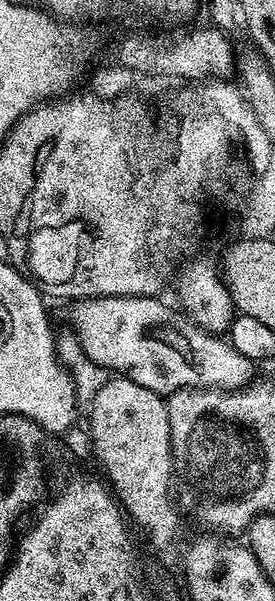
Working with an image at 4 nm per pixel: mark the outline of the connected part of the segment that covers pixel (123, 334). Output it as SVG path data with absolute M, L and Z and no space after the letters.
M106 295L105 297L97 297L96 299L81 299L74 304L75 307L71 311L71 323L73 334L78 339L78 346L81 348L82 354L86 356L90 362L97 367L106 368L108 372L114 373L116 376L133 381L137 385L145 385L145 389L149 389L153 393L164 397L172 395L174 391L185 391L188 389L214 389L217 391L237 391L240 387L246 387L256 378L256 364L249 357L245 357L241 353L237 353L237 349L233 349L233 345L218 334L204 331L197 323L190 318L182 319L179 315L174 315L165 304L162 298L152 297L150 295Z

